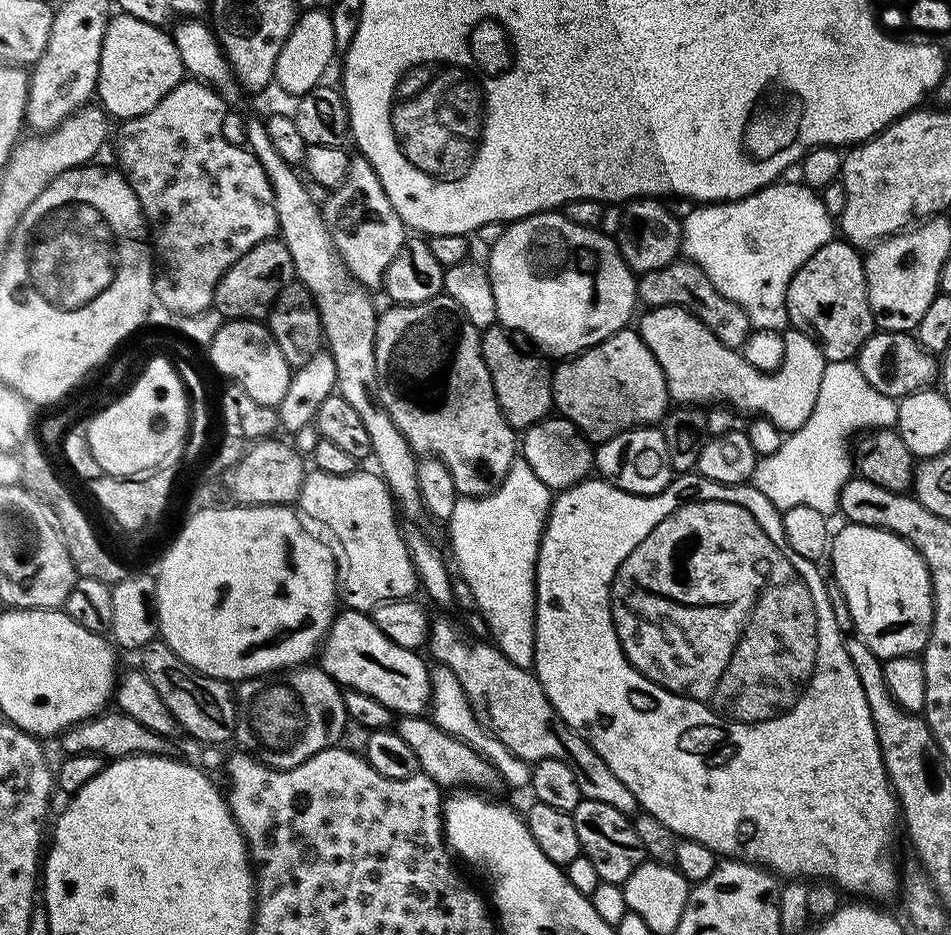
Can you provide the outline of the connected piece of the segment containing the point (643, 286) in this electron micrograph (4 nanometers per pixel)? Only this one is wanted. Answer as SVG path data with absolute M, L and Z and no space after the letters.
M691 262L667 264L664 268L643 273L636 281L636 294L639 303L648 308L678 306L693 312L712 331L714 339L727 348L739 350L754 330L746 310L742 310L738 302L730 302L730 298L718 294L714 282L710 282L704 271Z

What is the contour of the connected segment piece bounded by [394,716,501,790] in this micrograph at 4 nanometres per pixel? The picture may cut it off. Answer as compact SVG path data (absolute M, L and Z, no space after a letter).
M400 716L394 724L394 731L406 742L410 750L418 757L420 772L429 776L444 790L488 790L501 783L496 767L489 760L482 759L476 751L470 749L461 740L433 724L424 716Z

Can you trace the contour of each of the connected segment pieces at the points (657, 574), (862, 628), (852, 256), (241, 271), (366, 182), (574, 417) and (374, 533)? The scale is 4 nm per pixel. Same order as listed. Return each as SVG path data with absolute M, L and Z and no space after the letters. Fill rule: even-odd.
M680 474L680 475L677 475L677 476L676 476L676 477L675 477L675 479L673 479L673 481L672 481L672 483L671 483L671 484L669 484L669 486L668 486L668 488L667 488L667 490L666 490L666 491L664 491L664 492L659 492L659 494L657 494L657 496L630 496L630 495L629 495L629 494L628 494L628 492L627 492L627 491L626 491L626 490L618 490L618 489L617 489L617 488L616 488L616 487L614 487L614 485L612 485L612 484L610 484L610 483L608 483L608 481L606 481L606 480L601 480L601 479L599 479L599 478L589 478L589 479L587 479L587 480L583 480L583 481L582 481L582 483L580 483L580 484L575 484L575 485L574 485L574 486L573 486L573 488L566 488L566 489L563 489L563 491L561 491L561 492L560 492L560 493L559 493L559 495L557 495L557 496L556 496L556 497L555 497L555 499L553 499L553 501L552 501L552 509L551 509L551 510L550 510L550 511L549 511L549 512L548 512L548 521L546 521L546 523L545 523L545 524L544 524L544 533L543 533L543 534L542 534L542 538L541 538L541 539L540 539L540 549L539 549L539 550L538 550L538 558L537 558L537 559L536 559L536 637L535 637L535 638L534 638L534 650L535 650L535 651L536 651L536 658L535 658L535 661L534 661L534 671L535 671L535 674L536 674L536 676L537 676L537 678L538 678L538 679L540 679L540 685L541 685L541 686L542 686L542 690L546 690L546 698L550 698L550 702L551 702L551 703L552 703L552 705L553 705L553 706L554 706L554 710L555 710L555 711L556 711L556 714L557 714L557 716L559 716L559 717L560 717L560 719L562 719L562 720L565 720L565 721L566 721L566 722L567 722L567 723L568 723L568 724L569 724L569 726L571 726L571 728L572 728L572 729L574 729L574 730L575 730L575 731L576 731L576 732L577 732L577 734L579 734L579 736L580 736L580 737L582 737L582 739L583 739L583 740L585 740L585 741L586 741L586 742L587 742L587 744L589 744L589 746L591 746L591 747L592 747L592 748L593 748L593 749L594 749L594 750L595 750L595 751L596 751L596 753L598 753L598 755L599 755L599 756L600 756L600 757L601 757L601 758L603 758L603 760L604 760L604 761L605 761L605 762L606 762L606 766L610 766L610 770L614 770L614 774L618 774L618 778L619 778L619 779L620 779L620 780L621 780L621 782L626 782L626 790L630 790L630 794L634 794L634 798L635 798L635 799L636 799L636 803L637 803L637 805L639 805L639 807L640 807L640 808L641 808L641 809L643 809L643 811L644 811L644 812L645 812L645 813L647 813L647 815L649 815L649 816L653 816L653 817L654 817L654 818L658 818L658 822L662 822L662 826L670 826L670 830L671 830L671 831L672 831L672 833L673 833L673 834L674 834L674 835L676 835L676 837L677 837L677 838L683 838L683 839L686 839L686 840L693 840L693 841L694 841L694 842L702 842L702 846L710 846L710 850L711 850L711 851L712 851L712 852L714 852L714 853L716 853L716 855L717 855L717 857L720 857L720 858L731 858L731 859L733 859L733 860L745 860L745 861L746 861L746 862L747 862L747 864L755 864L755 865L757 865L757 866L763 866L763 867L764 867L764 868L765 868L765 869L767 869L767 871L769 871L769 872L771 872L771 873L773 873L773 874L775 874L775 875L776 875L776 876L777 876L777 877L780 877L780 878L783 878L783 876L788 876L788 877L784 877L784 878L809 878L809 877L808 877L808 876L817 876L817 878L818 878L818 879L820 879L820 880L833 880L833 882L834 882L834 883L836 883L836 884L837 884L837 886L838 886L838 887L840 887L840 888L841 888L841 890L842 890L842 891L844 891L844 892L849 892L849 894L850 894L850 895L852 895L852 896L849 896L849 897L852 897L852 898L863 898L863 899L864 899L864 900L865 900L865 901L868 901L868 902L884 902L884 901L880 901L880 900L888 900L888 899L890 899L890 898L891 898L891 896L892 896L892 895L894 895L894 894L895 894L895 892L896 892L896 895L897 895L897 892L898 892L898 864L897 864L897 868L896 868L896 856L895 856L895 854L894 854L894 853L892 853L892 843L894 843L894 842L895 842L895 840L896 840L896 826L897 826L897 830L898 830L898 801L897 801L897 799L896 799L896 797L895 797L895 795L894 795L894 793L893 793L893 790L892 790L892 786L891 786L891 783L890 783L890 781L889 781L889 779L888 779L888 771L887 771L887 770L886 770L886 769L884 769L884 759L883 759L883 758L882 758L882 754L881 754L881 753L880 753L880 747L879 747L879 746L878 746L878 738L877 738L877 737L876 737L876 727L875 727L875 726L874 726L874 718L873 718L873 717L872 717L872 715L871 715L871 714L870 714L870 706L869 706L869 705L868 705L868 703L867 703L867 702L866 702L866 694L865 694L865 693L864 693L864 691L863 691L863 690L862 690L862 682L861 682L861 681L860 681L860 679L859 679L859 678L858 678L858 674L857 674L857 673L856 673L856 672L854 672L854 671L853 671L853 670L852 670L852 667L851 667L851 666L850 666L850 658L849 658L849 657L848 657L848 655L847 655L847 654L846 654L846 650L845 650L845 649L844 649L844 636L843 636L843 635L842 635L842 633L841 633L841 631L840 631L840 627L839 627L839 626L838 626L838 622L837 622L837 621L836 621L836 619L835 619L835 618L834 618L834 610L833 610L833 609L832 609L832 596L831 596L831 595L830 595L830 591L829 591L829 592L828 592L828 588L827 588L827 586L826 586L826 585L824 585L824 580L823 580L823 578L822 578L822 577L820 577L820 572L819 572L819 570L818 570L818 569L816 569L816 568L819 568L819 567L817 567L817 565L816 565L816 564L815 564L815 563L813 563L813 561L811 561L811 560L807 560L807 559L806 559L806 558L802 558L802 557L801 557L801 556L799 556L799 555L798 555L798 554L794 554L794 550L790 550L790 549L788 549L788 543L787 543L787 542L786 542L786 538L785 538L785 537L784 537L784 531L783 531L783 530L782 530L782 522L781 522L781 521L780 521L780 517L781 517L781 513L780 513L780 512L779 512L779 511L778 511L778 509L777 509L777 508L775 508L775 506L774 506L774 505L772 505L772 504L771 504L771 502L770 502L770 501L768 501L768 499L767 499L767 498L766 498L766 494L762 494L762 493L761 493L761 492L759 492L759 491L758 491L758 489L756 489L756 487L755 487L755 486L749 486L749 485L748 485L748 484L747 484L747 483L745 483L745 484L737 484L737 486L735 486L735 487L732 487L732 486L730 486L730 485L724 485L724 484L719 484L719 483L718 483L718 482L716 482L716 481L710 481L710 480L708 480L708 479L707 479L707 478L706 478L706 477L704 477L704 476L702 476L702 475L699 475L699 474ZM640 516L656 516L656 524L636 524L636 520L637 520L637 519L638 519L638 517L640 517Z
M845 523L844 528L835 529L834 535L830 540L830 561L832 560L832 576L836 579L839 595L844 597L846 606L848 607L848 616L852 620L852 627L855 635L866 642L866 646L870 646L870 650L875 656L879 656L881 661L893 660L896 656L914 656L923 653L928 635L932 629L932 579L928 573L926 562L921 558L920 552L914 550L914 546L910 546L901 536L894 535L893 532L887 532L881 528L874 526L862 526L861 524Z
M843 239L829 240L826 246L822 246L814 254L810 254L810 258L806 258L804 265L794 274L794 278L790 278L790 286L786 290L786 310L789 325L795 331L811 336L822 350L825 361L852 360L876 328L876 320L872 316L868 301L864 256L849 247Z
M273 238L254 246L218 282L216 287L215 311L228 320L263 321L272 311L272 303L282 294L287 284L293 283L296 271L294 258L290 258L290 250L283 239Z
M356 158L348 165L348 177L331 193L328 205L323 205L324 219L332 230L332 242L336 253L344 263L344 269L359 285L368 290L379 289L384 275L394 262L394 254L406 239L404 219L386 198L384 182L376 177L372 165L363 158Z
M639 331L615 332L598 346L557 364L560 365L552 372L552 403L555 411L565 420L577 424L581 432L593 441L608 440L627 428L655 425L663 421L669 411L668 387L662 366L658 366L654 354L650 354L650 346L642 342Z
M357 470L345 476L309 471L302 482L298 508L309 521L325 524L344 551L344 564L348 567L342 572L344 608L371 613L378 602L406 600L417 595L414 562L408 553L404 532L396 525L396 502L384 479L375 471Z

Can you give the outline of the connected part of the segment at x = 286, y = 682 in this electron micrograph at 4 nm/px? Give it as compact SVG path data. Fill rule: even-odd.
M297 666L287 670L281 670L275 674L266 676L252 676L248 680L239 681L235 685L234 695L236 697L236 731L234 740L243 751L249 755L256 757L261 763L267 764L271 768L289 769L297 768L302 762L306 762L314 754L318 754L322 750L339 745L340 735L344 729L344 725L348 723L348 715L344 709L344 692L340 685L334 683L330 678L330 674L326 674L323 668L319 666Z

